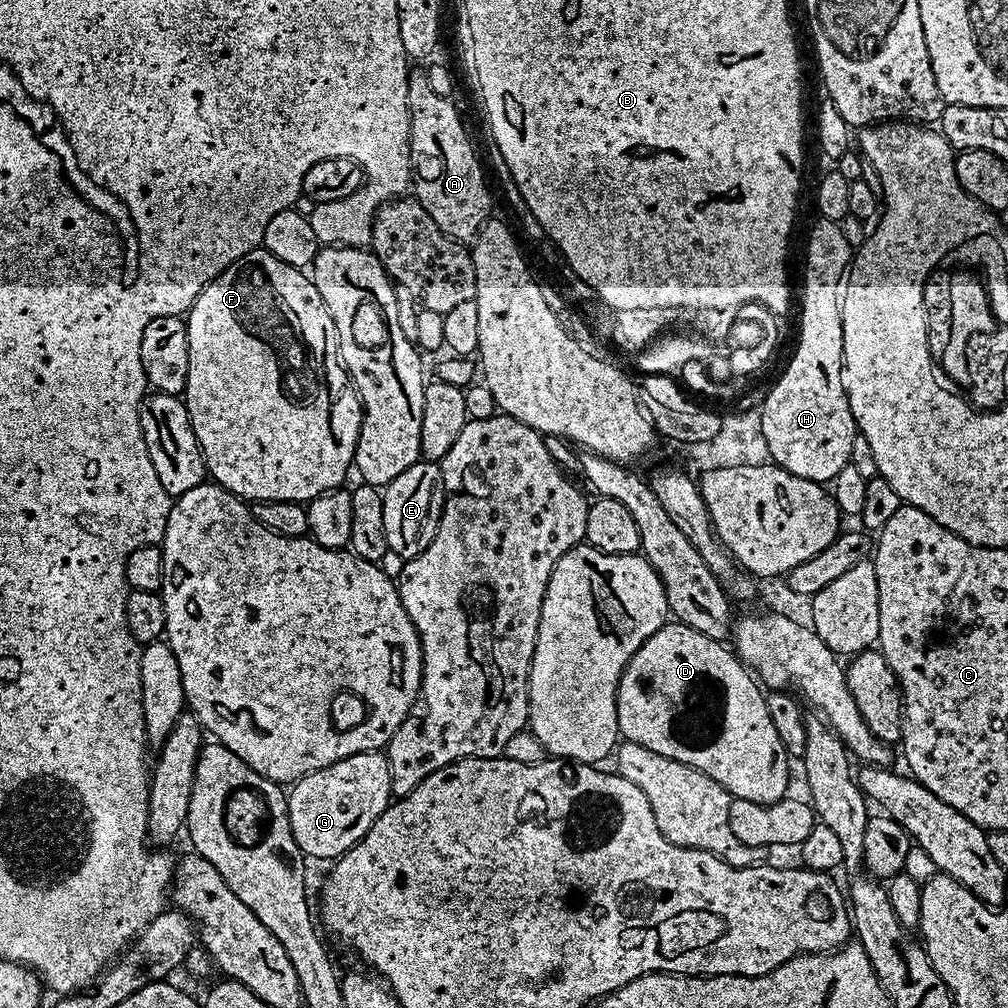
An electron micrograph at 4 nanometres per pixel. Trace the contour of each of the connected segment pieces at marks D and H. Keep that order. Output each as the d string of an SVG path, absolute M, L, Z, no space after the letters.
M669 622L658 629L650 638L646 638L644 645L634 654L634 658L630 658L630 662L625 666L622 678L618 682L616 705L618 706L620 734L625 741L638 746L646 746L646 750L654 750L654 754L662 754L666 758L677 760L686 766L694 766L694 770L702 770L702 774L714 778L714 782L721 784L728 791L728 795L737 800L773 804L789 795L788 763L790 763L790 757L782 746L782 738L778 738L778 730L774 730L774 722L770 722L768 701L757 677L740 661L739 656L731 647L724 647L728 646L679 622Z
M835 220L815 221L808 236L808 253L804 256L804 293L800 296L800 337L796 340L796 353L776 380L776 385L762 402L762 431L766 436L770 460L792 476L831 482L850 463L850 446L858 434L856 419L850 410L848 395L842 382L844 347L842 346L842 281L854 259L854 250L846 242L839 223Z

